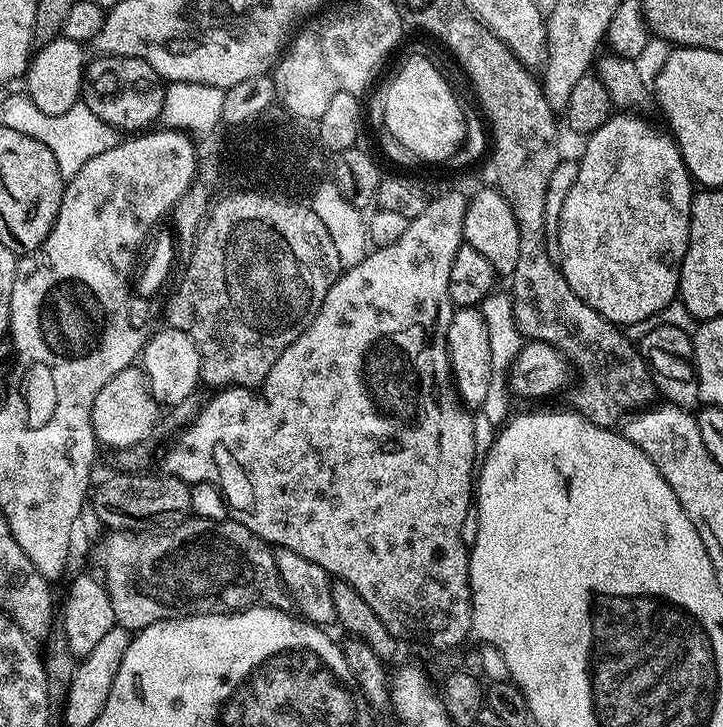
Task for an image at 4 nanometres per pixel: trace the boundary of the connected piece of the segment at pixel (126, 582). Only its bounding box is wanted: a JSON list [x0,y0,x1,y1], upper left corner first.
[90,518,290,630]

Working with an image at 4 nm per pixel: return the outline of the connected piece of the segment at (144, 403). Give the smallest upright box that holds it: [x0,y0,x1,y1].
[92,366,158,450]

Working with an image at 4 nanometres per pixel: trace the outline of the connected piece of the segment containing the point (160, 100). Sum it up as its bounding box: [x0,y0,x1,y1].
[82,55,165,134]

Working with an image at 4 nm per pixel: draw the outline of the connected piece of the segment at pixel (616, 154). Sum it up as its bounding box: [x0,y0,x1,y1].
[558,114,694,326]

